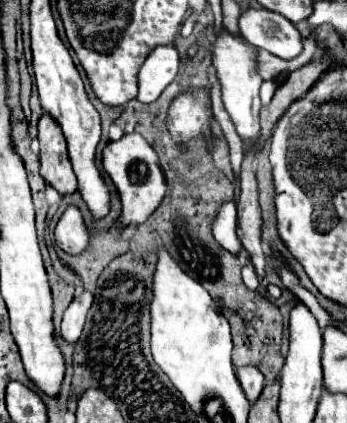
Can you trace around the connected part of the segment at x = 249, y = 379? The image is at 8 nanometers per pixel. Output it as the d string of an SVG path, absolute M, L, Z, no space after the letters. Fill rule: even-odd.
M245 366L237 370L237 378L249 398L249 402L255 402L264 388L265 378L255 366Z

